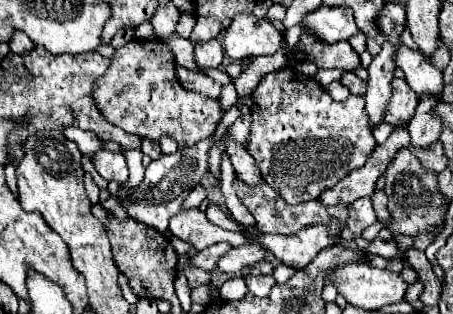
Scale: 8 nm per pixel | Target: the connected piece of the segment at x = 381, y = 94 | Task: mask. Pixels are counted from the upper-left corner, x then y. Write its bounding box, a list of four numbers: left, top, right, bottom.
[364,42,396,126]

